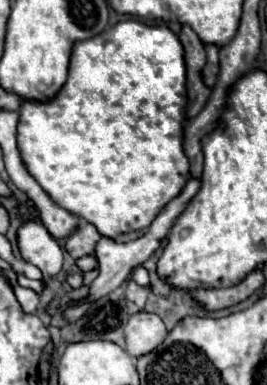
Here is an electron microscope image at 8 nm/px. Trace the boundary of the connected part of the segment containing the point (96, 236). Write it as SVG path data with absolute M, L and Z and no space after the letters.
M84 224L76 234L72 234L66 242L66 250L74 258L82 258L88 254L94 254L96 242L100 240L100 232L92 224Z

